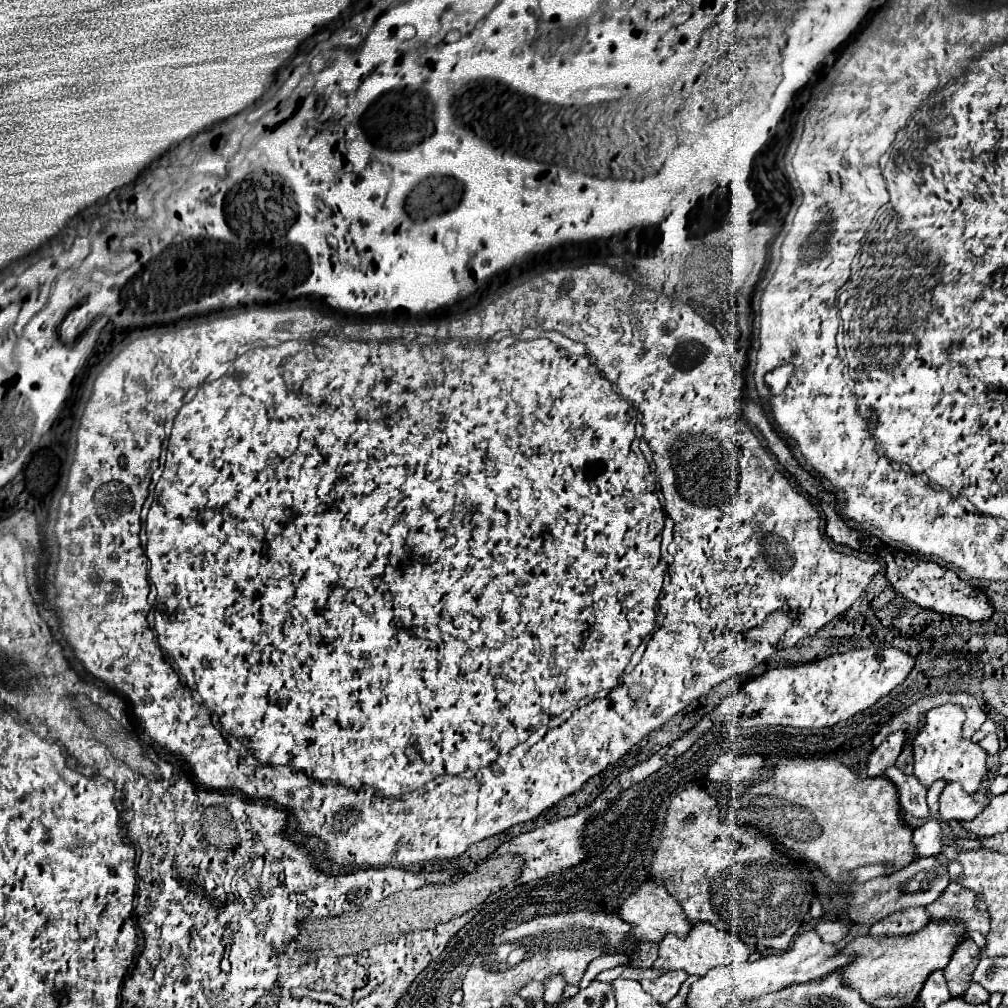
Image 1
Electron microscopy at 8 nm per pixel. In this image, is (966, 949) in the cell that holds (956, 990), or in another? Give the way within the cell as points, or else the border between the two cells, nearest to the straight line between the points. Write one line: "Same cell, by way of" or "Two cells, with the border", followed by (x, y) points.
Same cell, by way of (955, 977)

